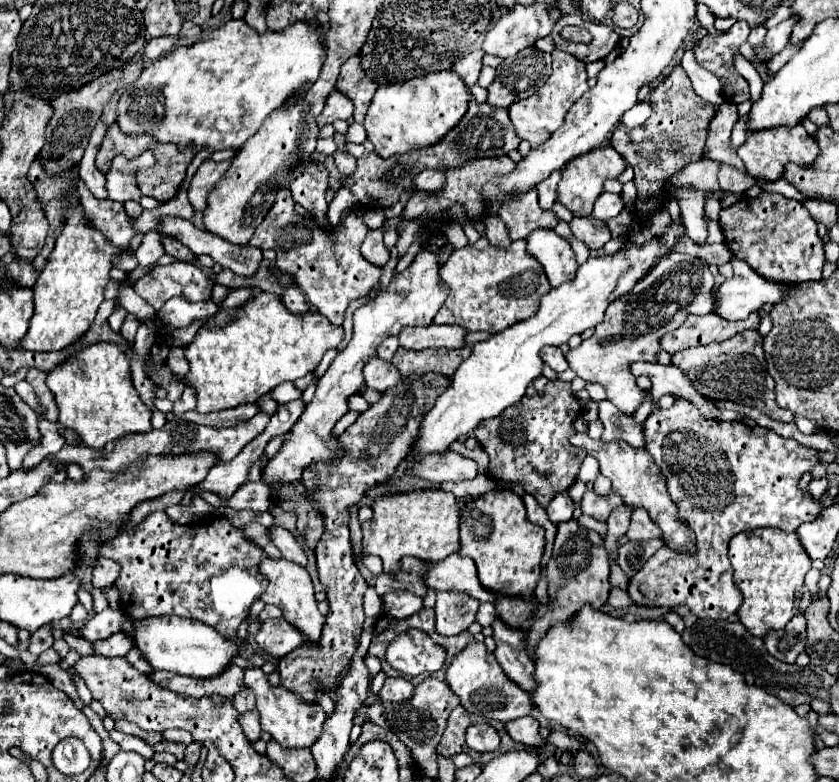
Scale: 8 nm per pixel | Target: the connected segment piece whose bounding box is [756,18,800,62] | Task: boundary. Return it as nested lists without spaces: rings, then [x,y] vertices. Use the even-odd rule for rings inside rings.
[[[788,18],[786,22],[778,24],[774,30],[768,30],[766,34],[766,42],[762,44],[762,50],[756,50],[756,56],[764,62],[768,62],[774,54],[778,54],[788,42],[790,42],[790,34],[794,24],[798,24],[800,18]]]

